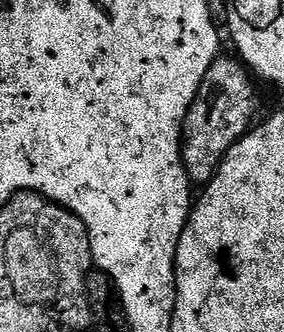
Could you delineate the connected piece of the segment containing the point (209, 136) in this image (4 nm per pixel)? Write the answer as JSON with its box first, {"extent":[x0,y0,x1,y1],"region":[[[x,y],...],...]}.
{"extent":[181,55,258,186],"region":[[[218,55],[211,70],[207,70],[199,86],[199,94],[195,94],[195,102],[191,102],[181,127],[181,161],[190,181],[197,186],[208,184],[209,179],[219,170],[225,152],[231,150],[231,146],[235,146],[235,142],[258,119],[258,81],[240,59],[230,56]]]}

